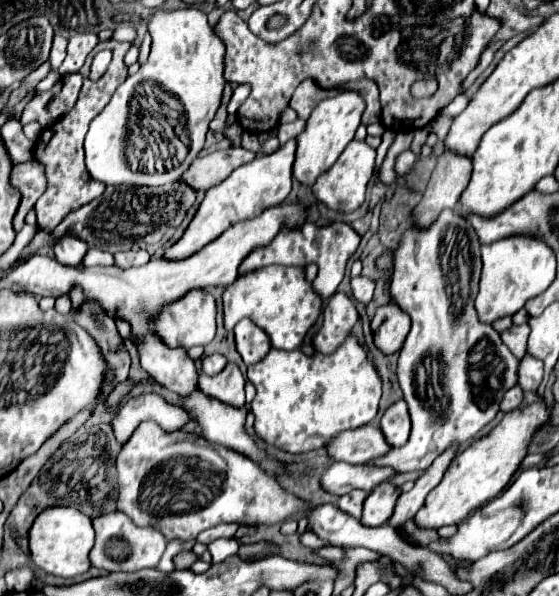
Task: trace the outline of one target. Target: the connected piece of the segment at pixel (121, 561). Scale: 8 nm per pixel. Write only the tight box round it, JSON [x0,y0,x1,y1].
[91,512,167,572]

